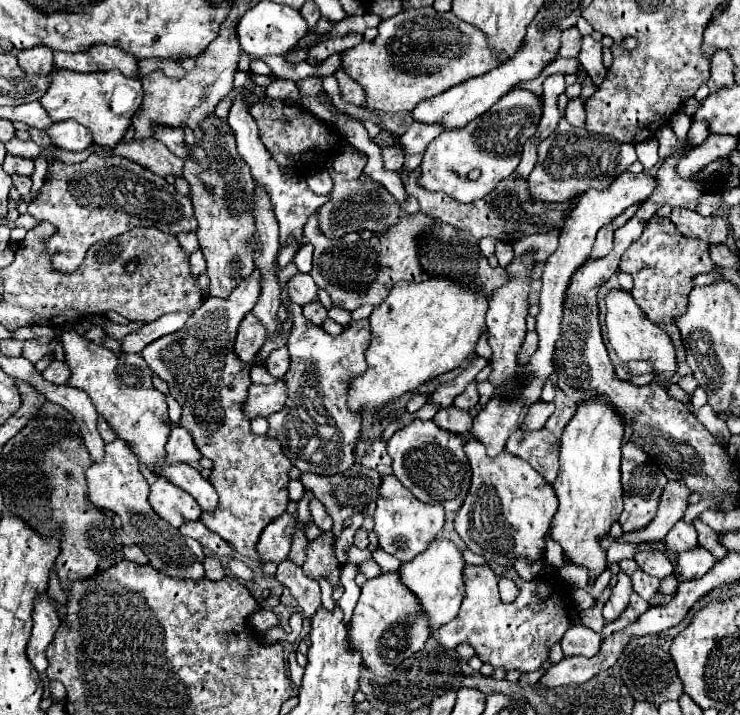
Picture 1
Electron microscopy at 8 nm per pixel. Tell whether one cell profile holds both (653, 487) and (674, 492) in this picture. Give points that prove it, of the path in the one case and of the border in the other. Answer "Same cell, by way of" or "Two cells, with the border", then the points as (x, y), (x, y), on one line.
Two cells, with the border (624, 533), (642, 530), (645, 526), (649, 525), (649, 522), (653, 520), (657, 513), (665, 486), (670, 481)

